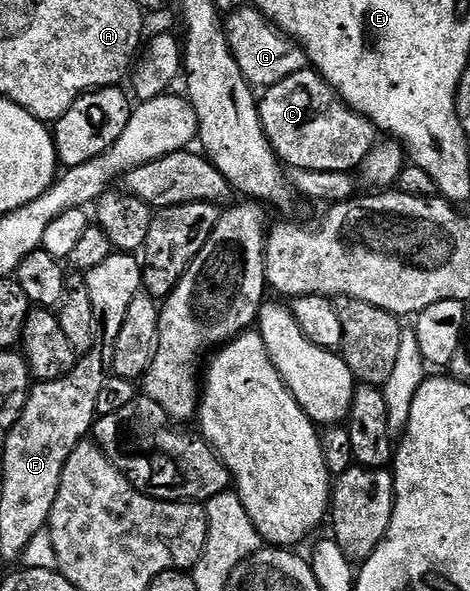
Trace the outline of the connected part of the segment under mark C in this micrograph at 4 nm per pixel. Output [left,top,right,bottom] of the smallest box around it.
[259,69,379,173]

